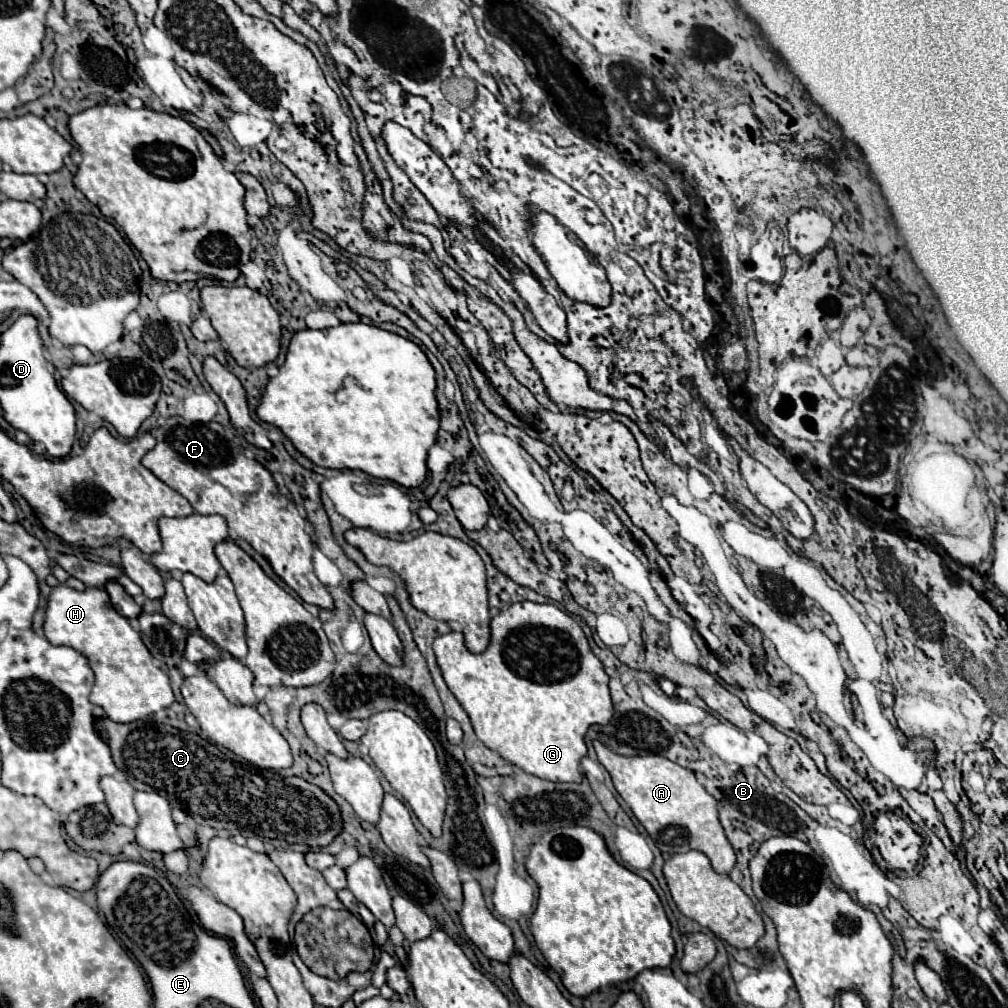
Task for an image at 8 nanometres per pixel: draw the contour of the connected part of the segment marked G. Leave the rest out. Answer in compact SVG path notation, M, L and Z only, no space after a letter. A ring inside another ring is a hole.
M516 602L504 610L500 610L498 616L492 618L492 624L490 624L490 644L484 652L480 654L472 654L466 650L466 644L464 644L464 636L462 632L448 632L444 636L438 636L434 640L434 654L436 654L436 660L438 660L438 666L442 670L442 676L444 676L444 682L448 686L448 690L456 696L456 700L460 702L460 706L466 710L470 722L472 722L472 728L476 732L476 736L490 748L494 750L498 756L502 756L506 762L518 766L520 770L524 770L526 774L532 774L532 776L538 776L538 778L544 778L544 780L550 780L550 782L582 782L582 774L580 774L580 758L586 756L586 744L584 744L584 734L588 732L588 728L592 724L608 724L612 714L614 714L614 708L612 708L612 700L610 700L610 692L608 692L608 674L604 672L604 666L602 662L594 656L594 652L590 650L588 646L588 640L580 628L580 624L566 612L562 612L558 606L554 604L536 604L536 602Z

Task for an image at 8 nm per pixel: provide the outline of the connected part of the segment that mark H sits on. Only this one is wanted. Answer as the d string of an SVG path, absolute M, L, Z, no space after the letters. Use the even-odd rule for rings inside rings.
M66 584L52 590L46 608L44 636L54 646L70 646L88 658L96 674L90 702L100 706L114 722L128 724L160 710L168 710L174 694L168 676L152 664L152 656L130 622L110 606L110 596L102 588L76 592Z

